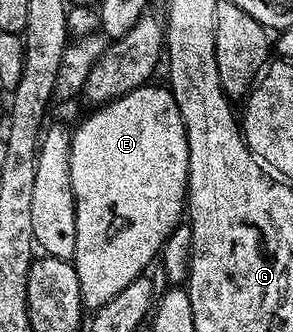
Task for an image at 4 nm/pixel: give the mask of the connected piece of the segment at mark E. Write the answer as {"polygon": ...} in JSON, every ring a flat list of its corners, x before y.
{"polygon":[[155,85,138,86,133,92,92,109,95,111,76,130,70,131,69,180,71,181,71,191,75,197,75,256,73,265,77,272,77,280,81,284,81,300,84,307,91,312,101,304,113,300,113,296,117,296,117,292,121,292,121,288,133,284,133,280,144,277,148,267,160,257,165,240,185,218,187,177,189,176,189,144,185,136,185,124,181,120,177,100,171,95,170,89,166,85]]}

